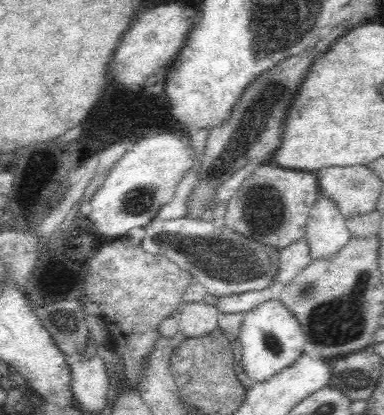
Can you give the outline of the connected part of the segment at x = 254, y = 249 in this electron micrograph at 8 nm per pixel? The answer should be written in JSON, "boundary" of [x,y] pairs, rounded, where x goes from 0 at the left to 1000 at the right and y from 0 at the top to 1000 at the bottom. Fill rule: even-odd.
{"boundary":[[[406,525],[385,545],[375,545],[365,598],[375,598],[391,617],[438,617],[443,631],[495,655],[510,680],[531,684],[542,708],[557,708],[568,718],[698,694],[724,655],[724,602],[714,593],[672,588],[667,578],[635,573],[599,549],[557,554],[547,530]]]}

